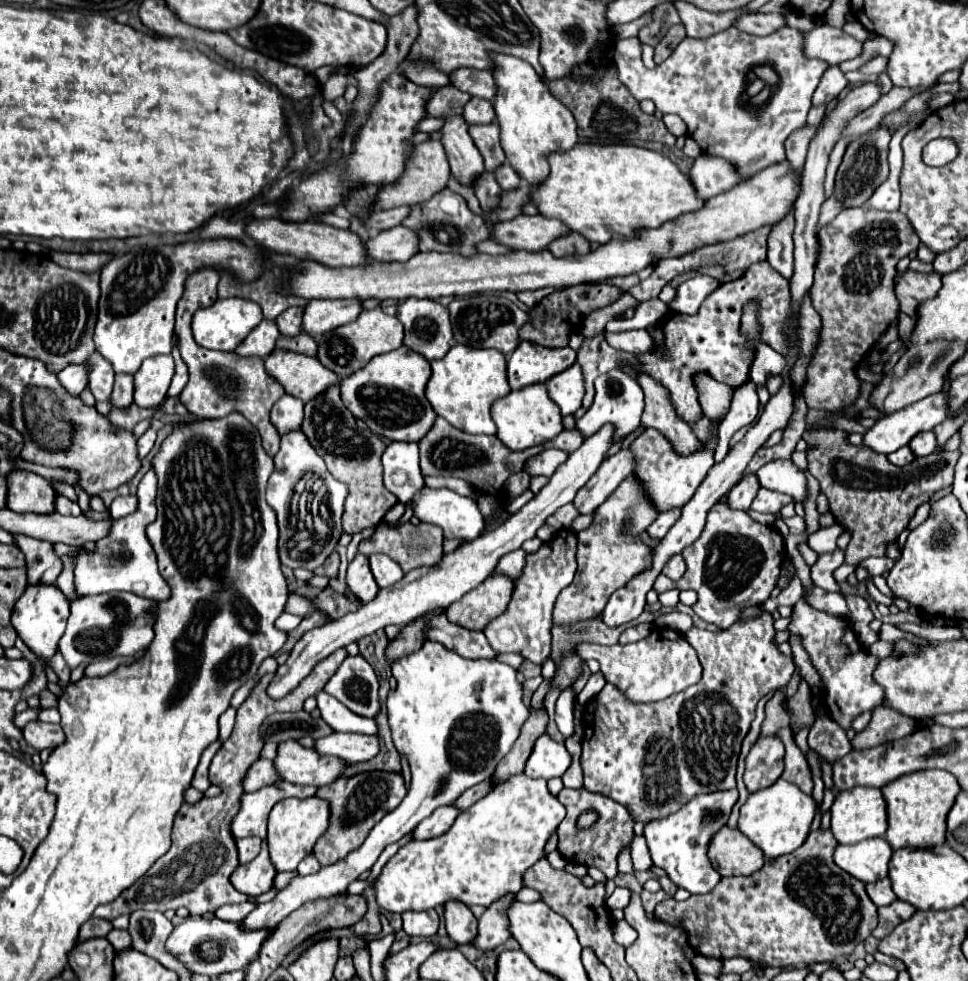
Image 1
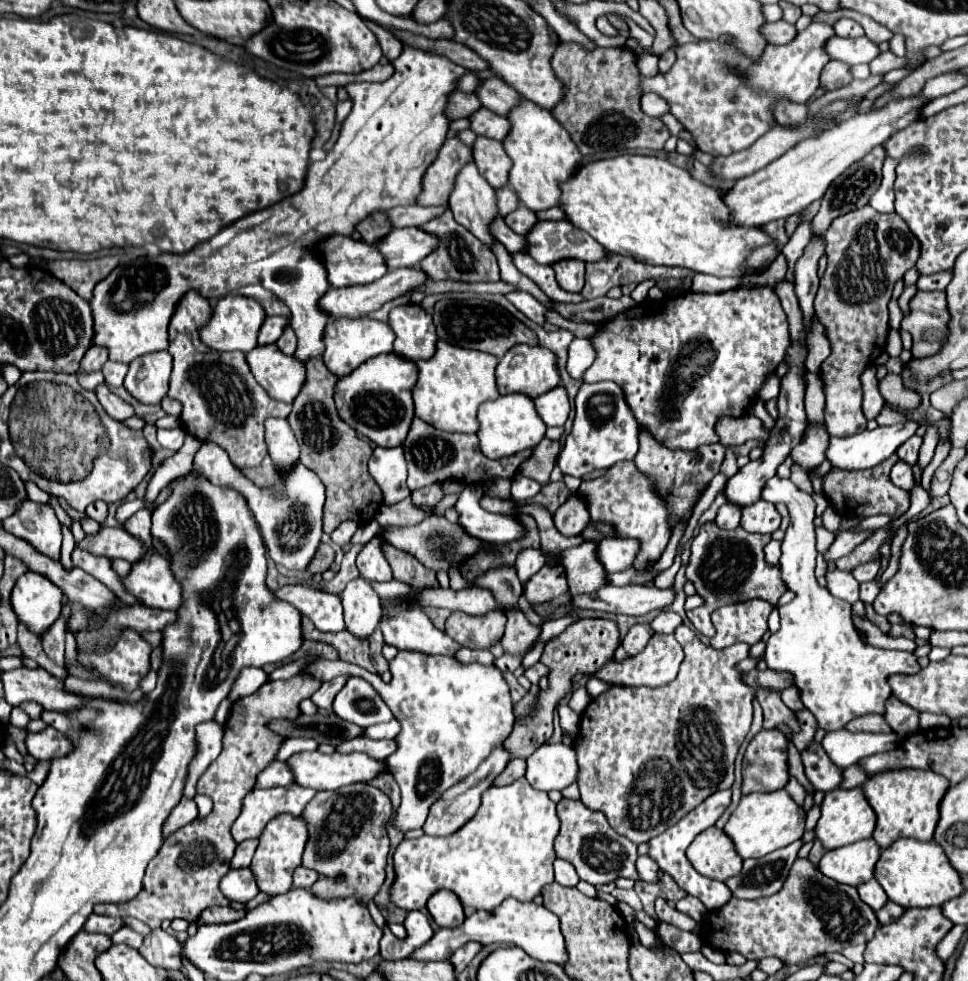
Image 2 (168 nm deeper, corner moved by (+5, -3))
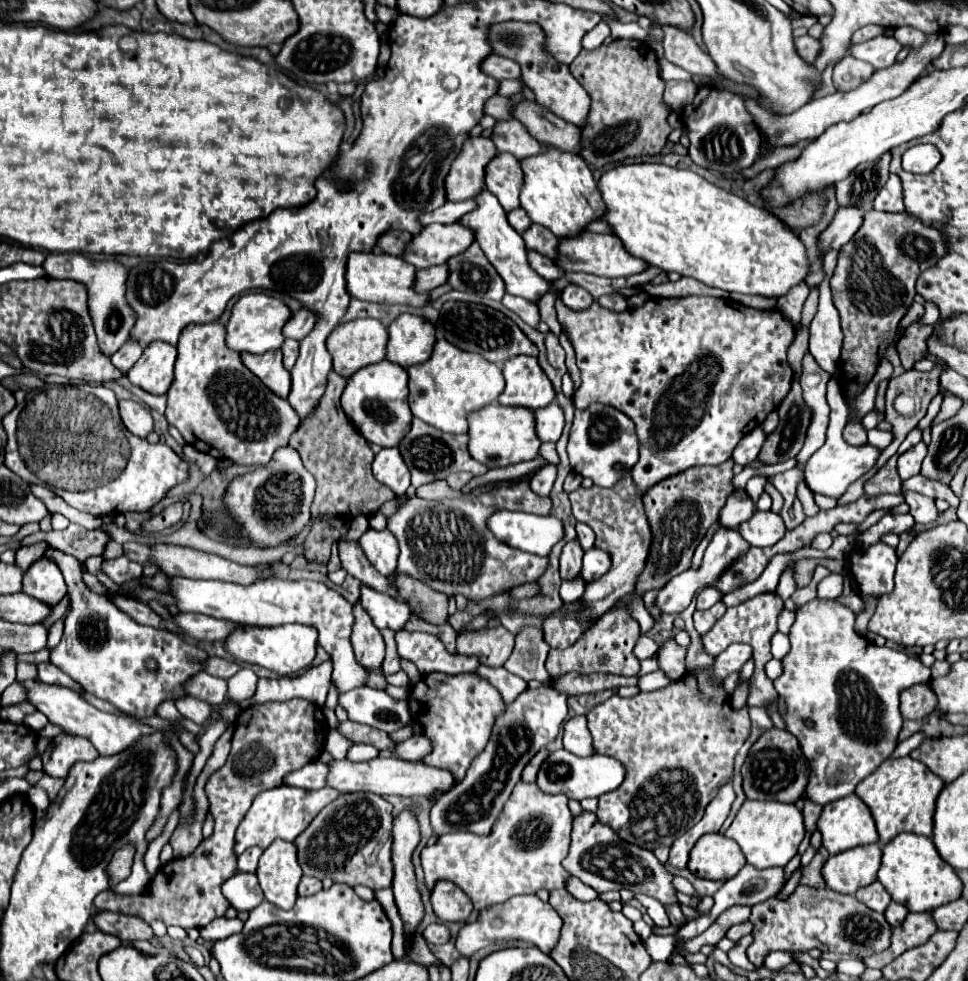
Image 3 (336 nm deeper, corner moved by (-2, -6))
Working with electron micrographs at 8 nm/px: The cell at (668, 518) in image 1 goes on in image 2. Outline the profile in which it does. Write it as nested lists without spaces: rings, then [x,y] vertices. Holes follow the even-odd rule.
[[[601,539],[597,553],[607,573],[617,573],[633,565],[633,559],[637,557],[637,547],[637,539]]]

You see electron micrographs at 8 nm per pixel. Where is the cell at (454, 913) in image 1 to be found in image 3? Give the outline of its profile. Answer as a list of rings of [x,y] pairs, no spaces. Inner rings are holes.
[[[436,882],[432,888],[432,906],[444,922],[466,922],[472,912],[470,898],[454,882]]]

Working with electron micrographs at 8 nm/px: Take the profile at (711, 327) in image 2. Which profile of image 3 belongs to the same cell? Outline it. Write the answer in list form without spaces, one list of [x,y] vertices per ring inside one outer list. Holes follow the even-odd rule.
[[[684,296],[648,298],[644,306],[624,310],[622,314],[600,308],[596,302],[588,310],[574,312],[558,298],[556,312],[582,372],[582,386],[574,396],[574,406],[578,410],[588,408],[592,402],[614,406],[636,424],[640,460],[630,474],[640,496],[656,482],[692,466],[726,462],[740,438],[750,432],[752,422],[764,422],[786,398],[792,384],[794,374],[786,352],[796,330],[778,310],[762,312],[730,298]]]

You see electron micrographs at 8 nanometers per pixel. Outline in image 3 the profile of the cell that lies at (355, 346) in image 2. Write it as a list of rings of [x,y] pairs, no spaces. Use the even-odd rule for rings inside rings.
[[[364,318],[364,320],[352,320],[348,324],[334,328],[326,340],[326,348],[332,356],[334,372],[344,378],[350,378],[356,370],[370,366],[370,364],[378,364],[380,360],[384,360],[386,358],[386,352],[384,352],[386,342],[388,342],[388,332],[382,326],[382,322],[378,322],[374,318]]]

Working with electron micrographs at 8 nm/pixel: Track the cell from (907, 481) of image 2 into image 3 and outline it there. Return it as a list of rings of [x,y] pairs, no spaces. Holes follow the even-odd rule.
[[[908,492],[906,494],[906,502],[910,506],[910,514],[914,516],[916,524],[930,526],[930,524],[936,522],[938,510],[936,510],[936,504],[934,504],[932,498],[926,498],[926,496],[916,494],[916,492]]]

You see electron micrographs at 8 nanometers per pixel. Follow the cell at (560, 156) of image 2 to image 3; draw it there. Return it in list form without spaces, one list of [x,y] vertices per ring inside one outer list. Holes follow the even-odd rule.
[[[544,146],[542,154],[522,160],[524,186],[520,204],[532,222],[548,228],[558,238],[582,234],[594,220],[602,220],[606,206],[598,192],[596,180],[580,154],[562,152],[554,146]]]

